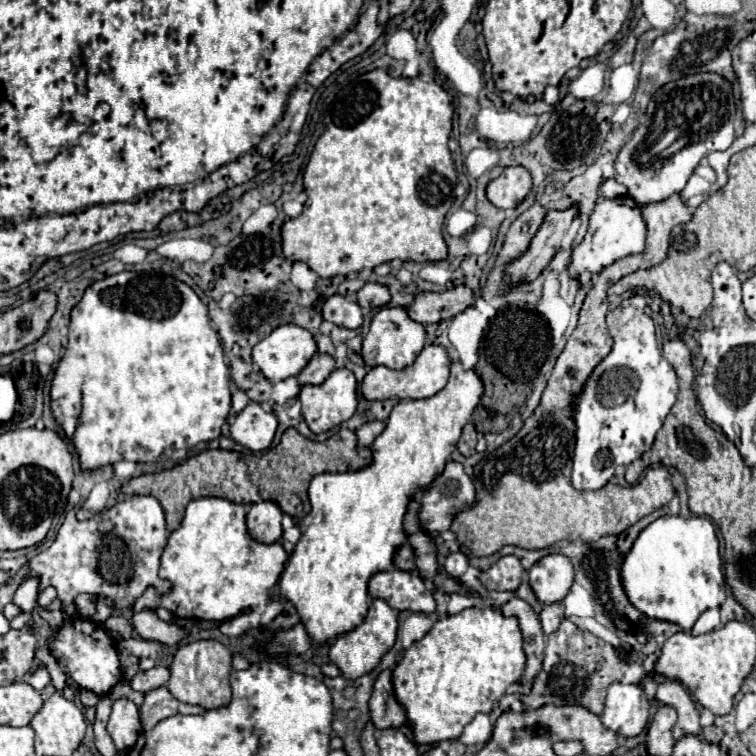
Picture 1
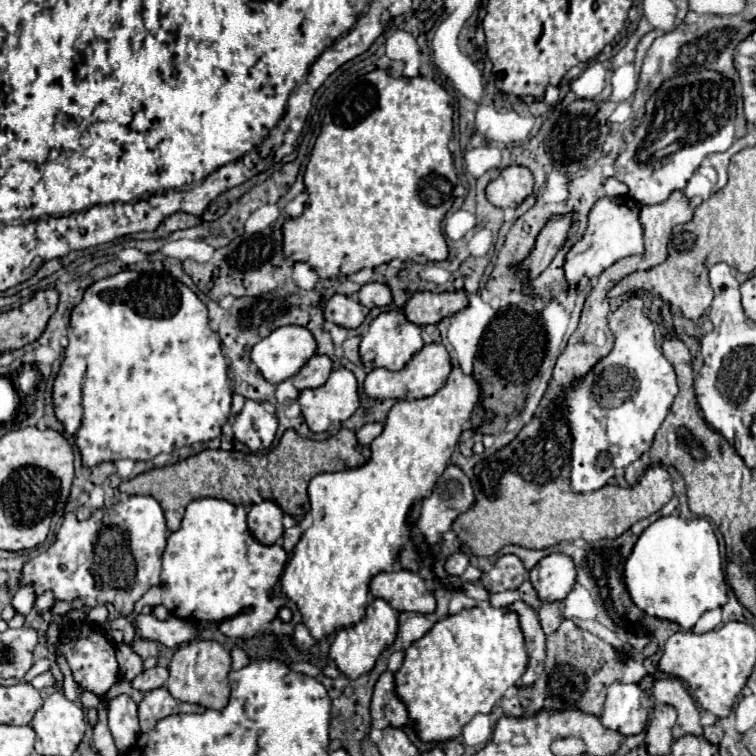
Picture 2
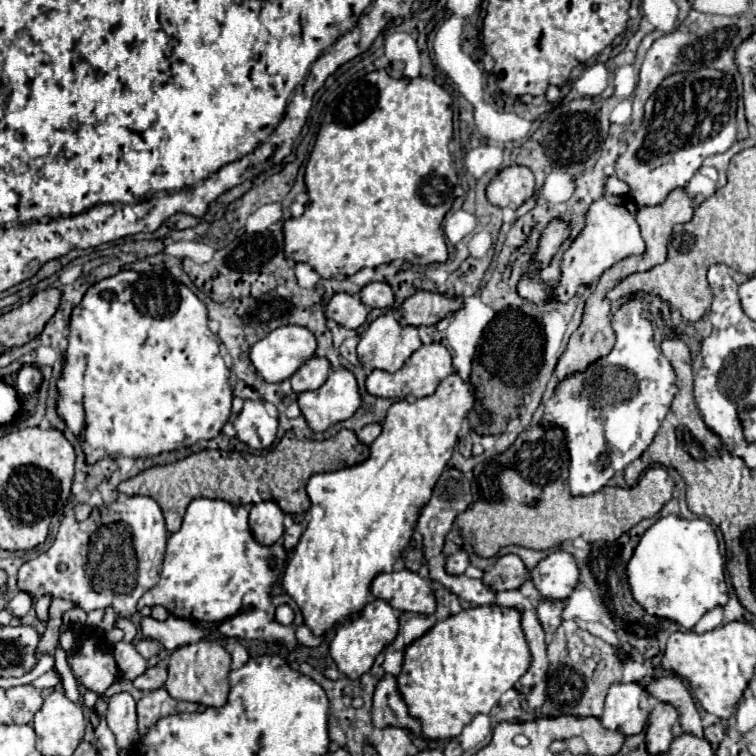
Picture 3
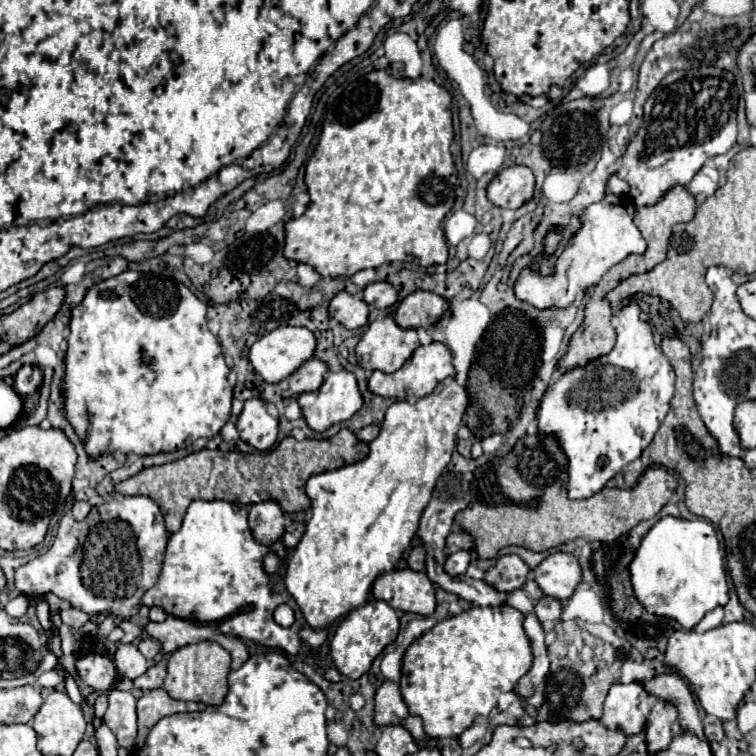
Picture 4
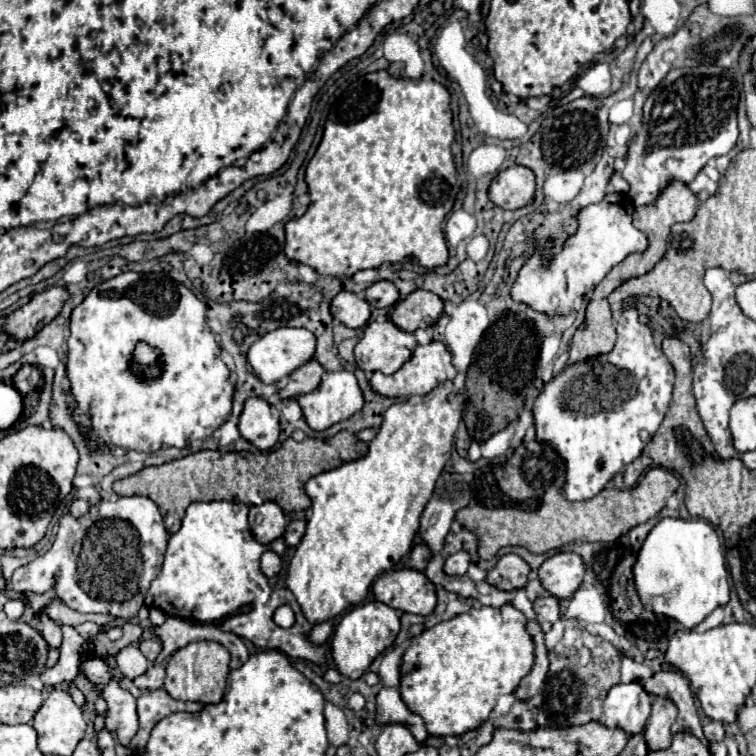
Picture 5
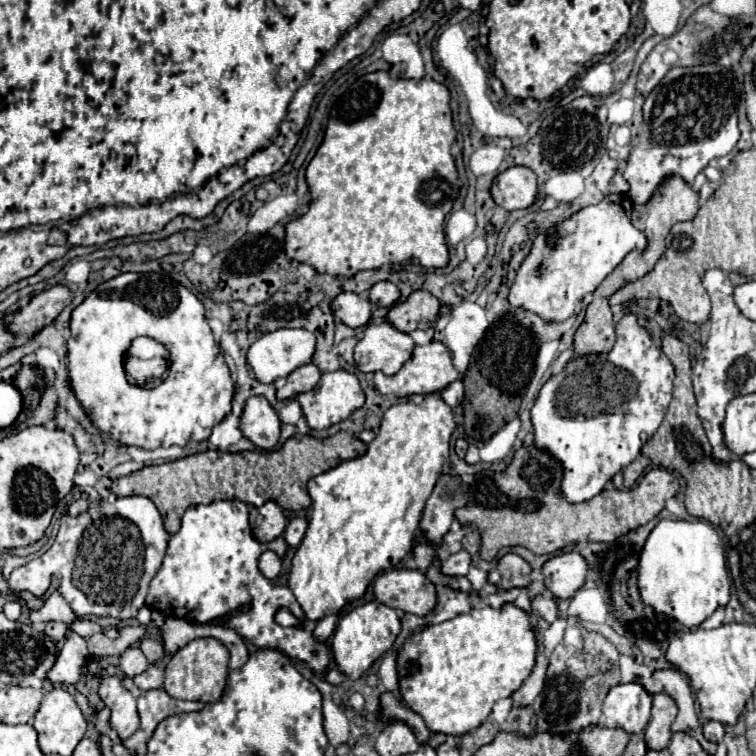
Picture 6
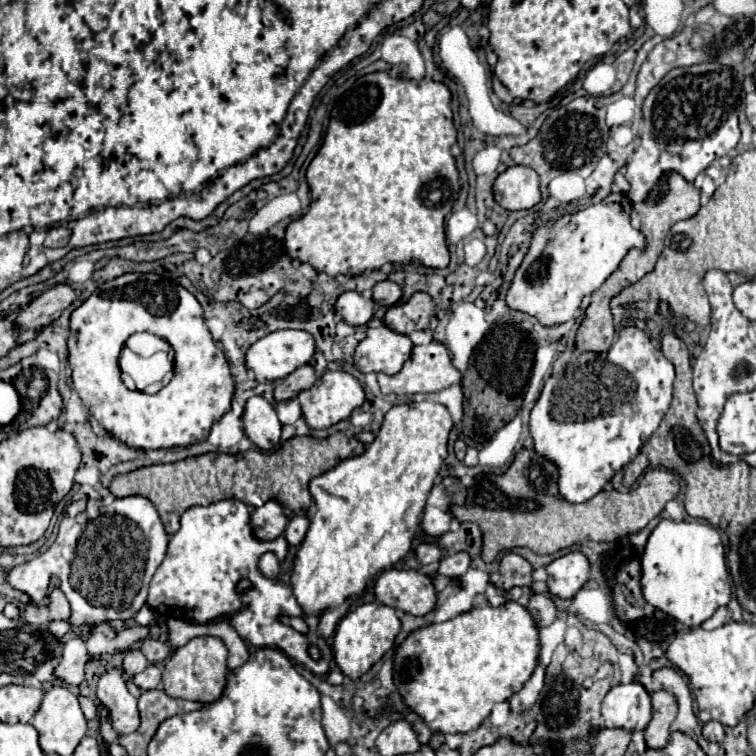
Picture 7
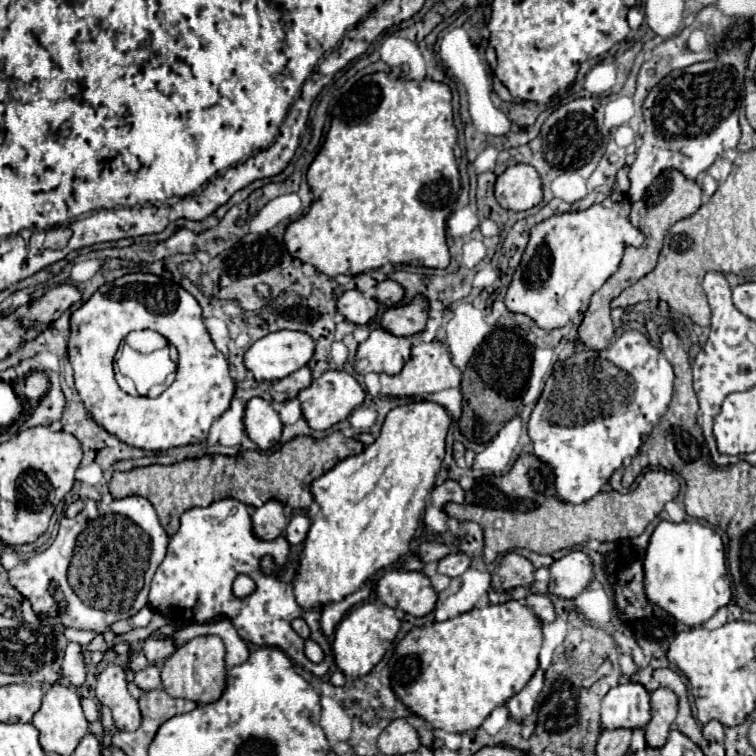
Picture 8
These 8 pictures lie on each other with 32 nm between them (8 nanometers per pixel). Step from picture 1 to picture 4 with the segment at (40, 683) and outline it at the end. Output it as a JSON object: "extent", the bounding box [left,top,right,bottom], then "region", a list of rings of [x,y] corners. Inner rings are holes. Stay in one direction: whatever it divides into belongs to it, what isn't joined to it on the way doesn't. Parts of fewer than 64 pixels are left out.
{"extent":[38,668,64,688],"region":[[[54,668],[54,670],[50,670],[50,672],[44,672],[40,678],[38,678],[38,686],[40,688],[56,688],[58,684],[62,684],[64,682],[64,674],[58,670],[58,668]]]}

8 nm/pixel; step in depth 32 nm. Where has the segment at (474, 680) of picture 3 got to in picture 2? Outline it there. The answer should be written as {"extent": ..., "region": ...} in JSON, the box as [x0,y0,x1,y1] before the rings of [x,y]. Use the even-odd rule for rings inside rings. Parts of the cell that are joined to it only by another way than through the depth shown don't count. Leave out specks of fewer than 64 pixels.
{"extent":[394,604,528,742],"region":[[[484,604],[438,620],[424,638],[416,640],[404,652],[404,662],[400,670],[394,672],[394,684],[398,698],[402,700],[402,704],[406,704],[408,718],[416,724],[418,738],[422,742],[444,742],[458,738],[462,734],[462,728],[478,712],[490,714],[504,692],[514,686],[526,672],[526,664],[528,654],[524,648],[524,636],[518,616],[514,612],[506,612],[504,608]]]}

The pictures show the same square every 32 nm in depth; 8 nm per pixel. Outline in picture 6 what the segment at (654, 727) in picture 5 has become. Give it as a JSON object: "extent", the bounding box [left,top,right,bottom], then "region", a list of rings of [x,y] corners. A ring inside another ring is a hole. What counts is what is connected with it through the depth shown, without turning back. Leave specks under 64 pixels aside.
{"extent":[644,694,676,750],"region":[[[654,694],[652,718],[644,730],[644,740],[650,750],[664,750],[670,744],[670,726],[676,718],[676,704],[668,694]]]}

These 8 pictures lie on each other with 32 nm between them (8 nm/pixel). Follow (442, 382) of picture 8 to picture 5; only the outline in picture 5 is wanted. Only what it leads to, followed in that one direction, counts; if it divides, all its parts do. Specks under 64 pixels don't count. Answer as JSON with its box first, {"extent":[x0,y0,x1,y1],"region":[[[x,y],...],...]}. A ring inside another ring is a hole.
{"extent":[370,342,456,398],"region":[[[430,342],[426,346],[416,346],[416,350],[412,352],[412,358],[398,372],[390,376],[382,372],[374,372],[370,378],[370,386],[380,396],[406,398],[406,396],[426,396],[444,380],[454,380],[454,378],[456,378],[456,368],[452,366],[452,356],[448,348],[442,342]]]}

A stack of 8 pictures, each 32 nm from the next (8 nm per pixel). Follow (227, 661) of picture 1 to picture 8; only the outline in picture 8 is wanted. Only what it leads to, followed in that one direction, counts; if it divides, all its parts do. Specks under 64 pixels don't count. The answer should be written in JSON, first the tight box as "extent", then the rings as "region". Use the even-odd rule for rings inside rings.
{"extent":[162,636,226,704],"region":[[[198,636],[178,646],[176,652],[162,666],[162,684],[168,696],[186,698],[200,704],[216,702],[222,696],[226,686],[226,666],[222,668],[222,658],[226,656],[226,648],[218,636]]]}

